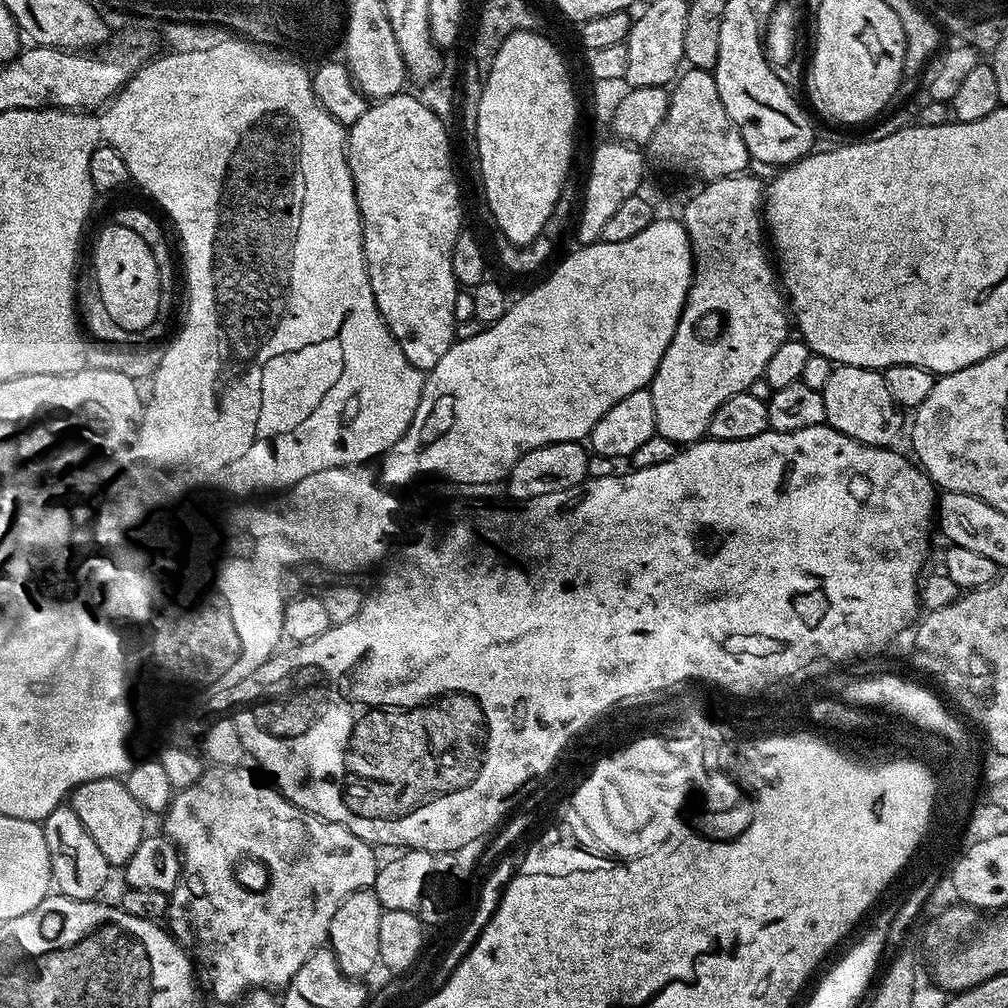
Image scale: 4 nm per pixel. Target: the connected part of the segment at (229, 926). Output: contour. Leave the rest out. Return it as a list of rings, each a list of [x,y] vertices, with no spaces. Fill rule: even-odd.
[[[244,766],[213,767],[211,770],[205,771],[204,775],[198,778],[198,782],[194,782],[194,786],[179,789],[173,795],[172,805],[162,816],[162,820],[164,820],[163,835],[180,849],[180,881],[176,883],[176,889],[170,894],[166,927],[172,933],[172,937],[192,957],[195,971],[198,973],[203,987],[205,989],[208,987],[212,991],[213,998],[220,1004],[233,1003],[232,1005],[235,1005],[237,1001],[253,990],[283,989],[292,981],[292,976],[298,974],[302,962],[306,962],[306,958],[310,958],[310,954],[314,954],[316,949],[327,941],[330,918],[334,918],[334,910],[338,910],[338,906],[342,906],[342,902],[350,894],[371,889],[376,882],[378,859],[376,860],[377,849],[373,845],[350,834],[350,830],[346,830],[346,826],[338,826],[329,820],[321,820],[312,812],[294,806],[294,802],[290,802],[283,796],[279,788],[263,779],[260,780],[255,780],[244,769]],[[243,856],[249,856],[250,859],[264,864],[265,870],[268,871],[268,889],[265,892],[247,892],[240,885],[240,880],[236,877],[236,863]]]

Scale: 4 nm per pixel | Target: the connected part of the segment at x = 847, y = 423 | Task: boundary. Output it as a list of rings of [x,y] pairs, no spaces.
[[[849,364],[835,365],[830,378],[826,378],[823,393],[826,423],[831,428],[875,448],[895,445],[895,440],[900,436],[902,412],[894,398],[890,398],[890,390],[886,390],[883,371]]]

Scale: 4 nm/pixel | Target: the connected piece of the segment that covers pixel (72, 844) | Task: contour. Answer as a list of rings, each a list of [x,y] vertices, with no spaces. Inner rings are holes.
[[[70,806],[56,808],[42,821],[46,850],[50,850],[50,866],[52,867],[52,883],[55,891],[61,896],[69,896],[75,900],[95,900],[100,891],[108,884],[110,866],[106,858],[102,858],[102,850],[94,843],[94,838],[86,834],[86,826],[82,826],[78,814]]]

